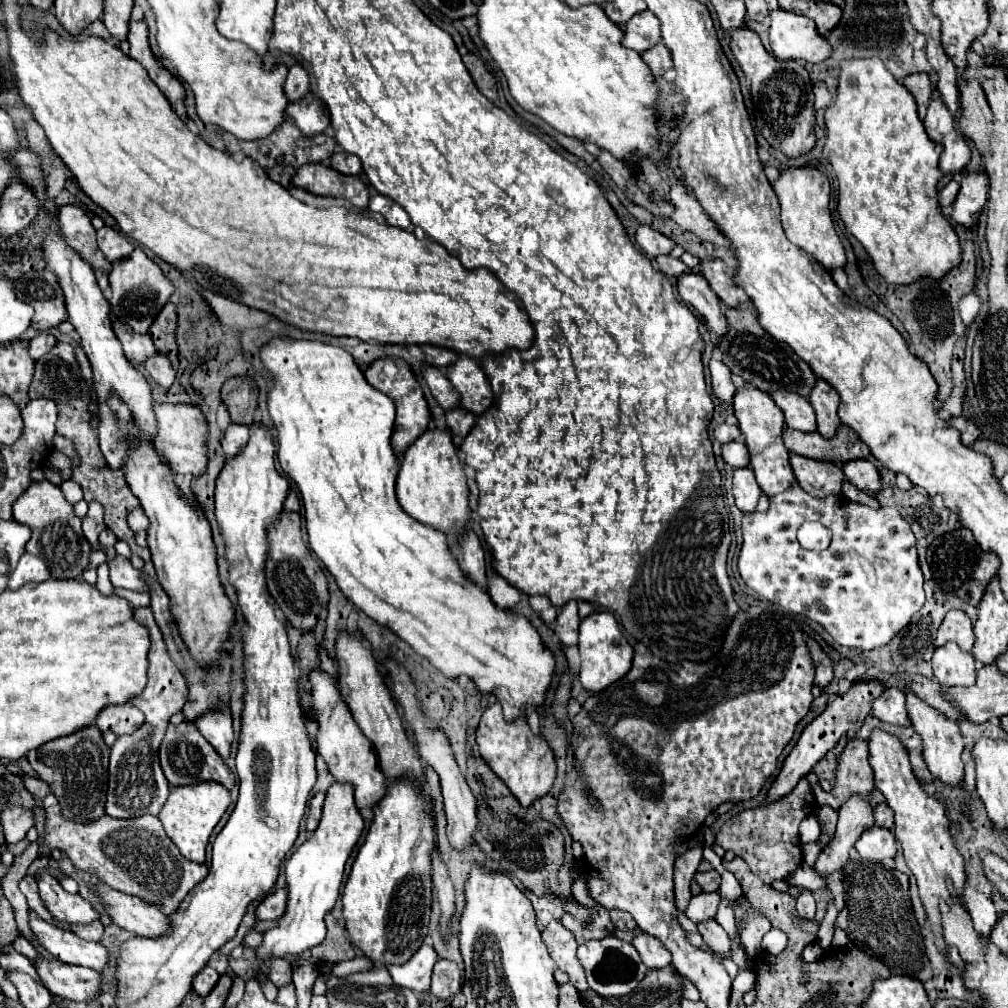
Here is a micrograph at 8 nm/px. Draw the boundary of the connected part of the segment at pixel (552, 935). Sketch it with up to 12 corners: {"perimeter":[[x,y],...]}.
{"perimeter":[[560,922],[542,930],[542,940],[570,982],[584,994],[588,982],[576,958],[576,940]]}

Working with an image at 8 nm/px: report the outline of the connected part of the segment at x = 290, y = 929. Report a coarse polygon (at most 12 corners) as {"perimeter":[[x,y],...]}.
{"perimeter":[[352,784],[328,788],[312,838],[286,860],[288,908],[256,952],[326,938],[344,866],[364,830]]}

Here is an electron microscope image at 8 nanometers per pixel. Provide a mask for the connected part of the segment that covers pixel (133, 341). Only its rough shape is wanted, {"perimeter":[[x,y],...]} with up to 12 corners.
{"perimeter":[[112,320],[126,358],[144,362],[156,352],[148,334],[136,334],[128,324]]}

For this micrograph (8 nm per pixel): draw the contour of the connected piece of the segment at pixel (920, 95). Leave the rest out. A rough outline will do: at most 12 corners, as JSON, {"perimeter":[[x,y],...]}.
{"perimeter":[[926,72],[904,78],[914,96],[920,118],[926,116],[934,92]]}

